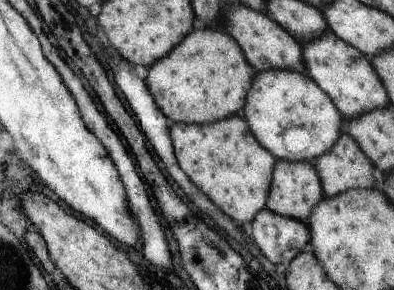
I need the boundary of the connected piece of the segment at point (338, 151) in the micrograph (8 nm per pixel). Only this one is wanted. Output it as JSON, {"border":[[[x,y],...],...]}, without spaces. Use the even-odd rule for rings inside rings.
{"border":[[[342,132],[333,149],[316,157],[312,163],[320,175],[324,197],[338,196],[346,189],[374,188],[373,164],[347,133]]]}

